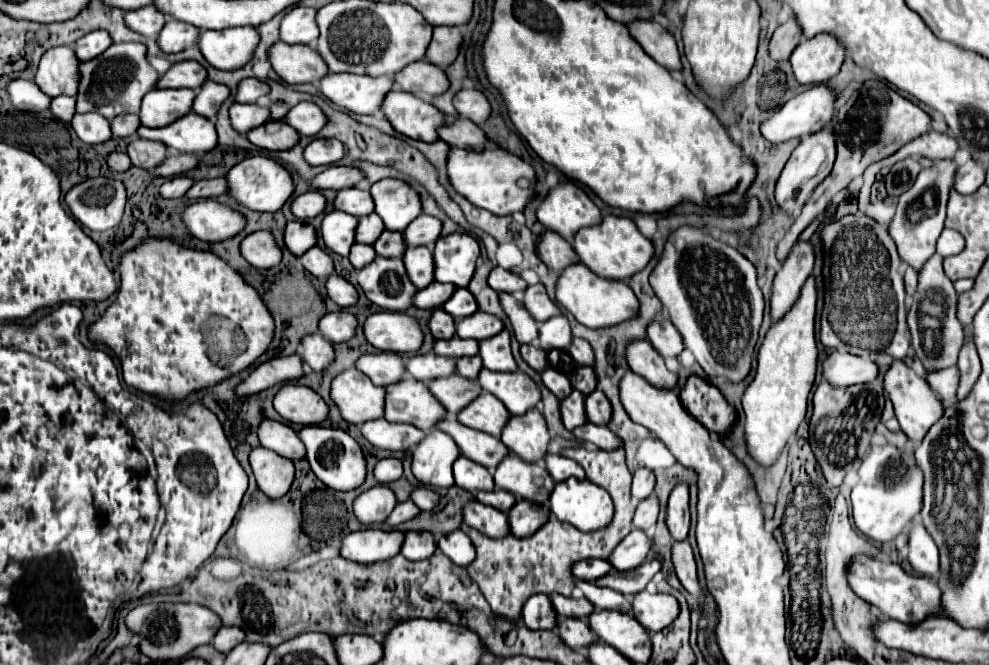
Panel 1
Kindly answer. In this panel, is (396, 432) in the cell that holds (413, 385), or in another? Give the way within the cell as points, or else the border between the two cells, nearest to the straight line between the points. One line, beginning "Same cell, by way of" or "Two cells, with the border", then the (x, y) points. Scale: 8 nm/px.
Two cells, with the border (384, 416), (388, 421), (391, 422), (409, 423), (410, 425), (414, 425), (414, 427), (418, 427), (418, 429), (424, 431), (425, 434)

